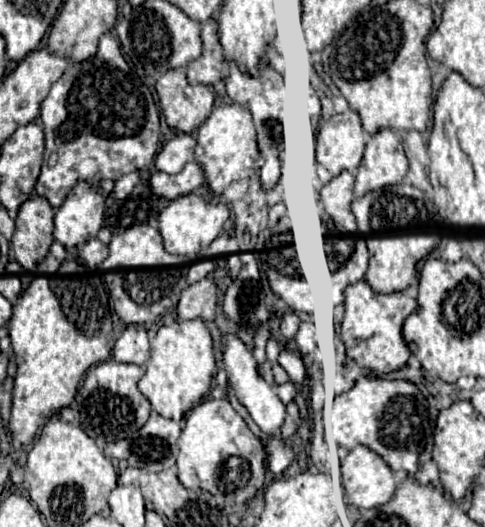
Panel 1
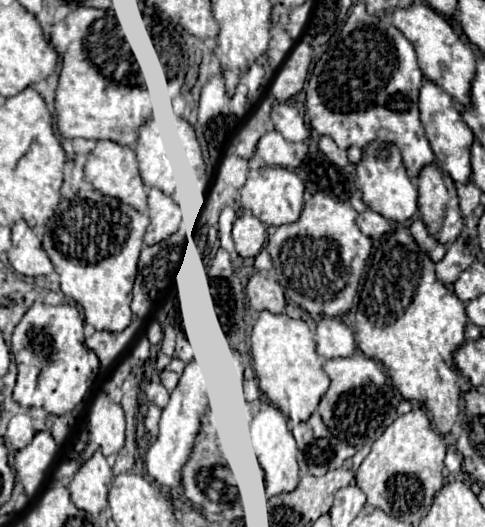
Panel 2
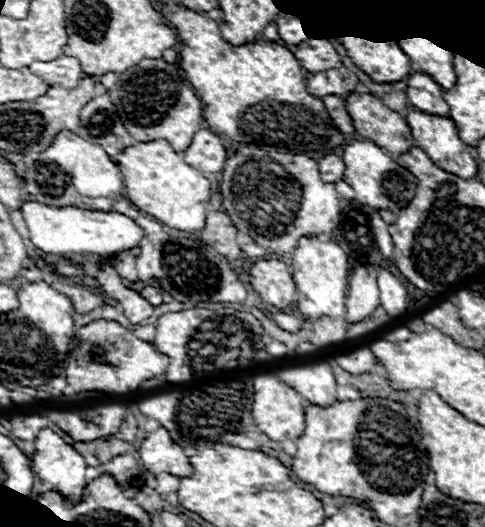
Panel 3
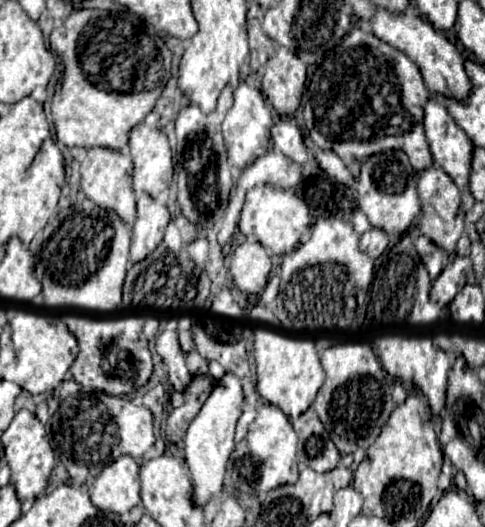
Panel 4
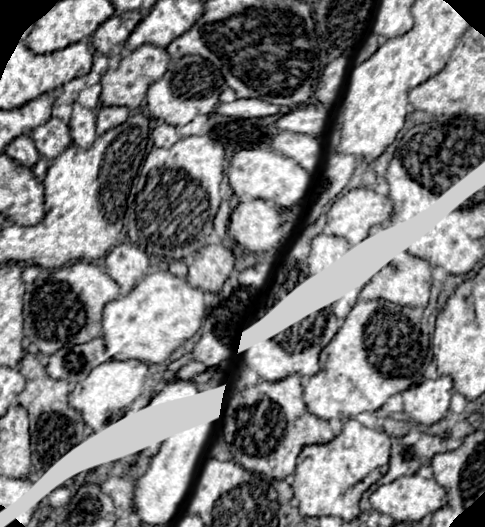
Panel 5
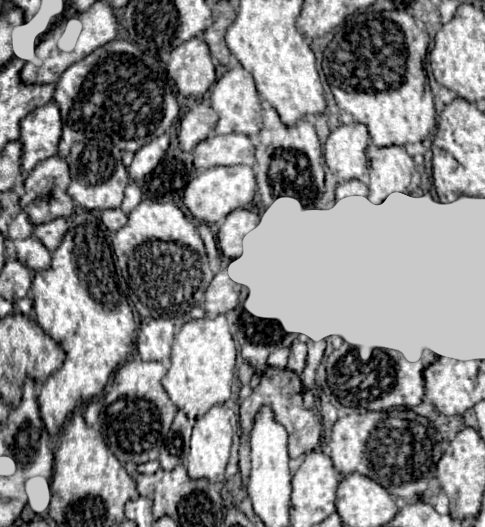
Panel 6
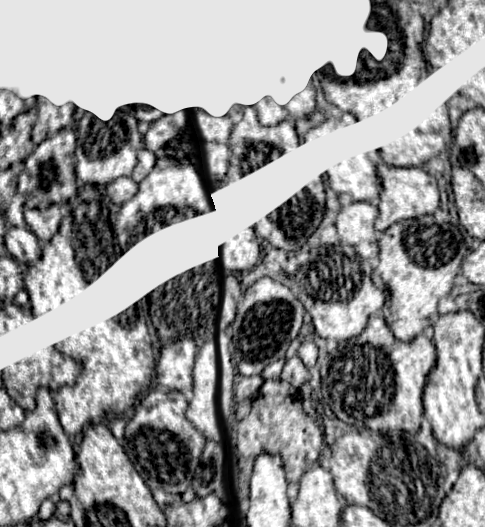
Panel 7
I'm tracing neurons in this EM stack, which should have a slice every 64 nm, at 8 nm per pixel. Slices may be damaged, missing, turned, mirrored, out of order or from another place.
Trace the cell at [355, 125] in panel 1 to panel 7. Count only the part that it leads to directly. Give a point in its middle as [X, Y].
[351, 169]

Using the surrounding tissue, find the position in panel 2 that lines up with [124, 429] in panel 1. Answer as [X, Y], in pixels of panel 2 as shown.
[347, 429]

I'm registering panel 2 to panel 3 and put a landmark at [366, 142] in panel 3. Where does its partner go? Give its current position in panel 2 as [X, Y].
[414, 201]

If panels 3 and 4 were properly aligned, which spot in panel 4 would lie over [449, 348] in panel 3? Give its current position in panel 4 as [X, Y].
[240, 34]

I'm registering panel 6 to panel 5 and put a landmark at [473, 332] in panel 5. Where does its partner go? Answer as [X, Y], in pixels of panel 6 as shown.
[464, 171]

